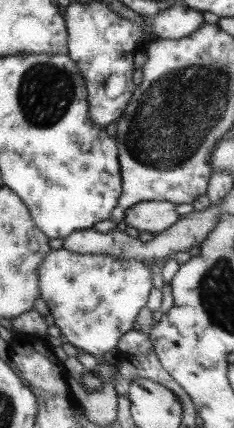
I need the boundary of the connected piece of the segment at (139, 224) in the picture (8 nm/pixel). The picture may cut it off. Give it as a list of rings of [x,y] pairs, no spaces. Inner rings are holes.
[[[167,201],[140,202],[126,211],[126,225],[138,231],[150,231],[154,235],[167,230],[179,221],[175,203]]]

